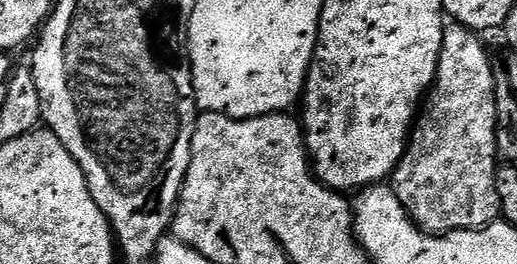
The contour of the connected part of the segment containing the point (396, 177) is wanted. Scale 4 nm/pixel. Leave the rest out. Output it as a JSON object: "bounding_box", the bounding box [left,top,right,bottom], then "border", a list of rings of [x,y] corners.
{"bounding_box":[391,25,501,235],"border":[[[460,25],[446,26],[443,33],[443,45],[439,53],[439,65],[437,75],[433,79],[433,86],[429,88],[427,98],[420,108],[419,114],[413,124],[413,130],[409,132],[409,141],[405,145],[405,152],[399,161],[397,168],[393,170],[391,176],[391,186],[399,197],[405,212],[409,218],[421,228],[422,231],[431,235],[448,235],[451,231],[478,231],[480,227],[485,227],[489,223],[498,222],[501,213],[501,202],[499,193],[495,189],[497,180],[497,168],[499,160],[497,158],[497,146],[495,137],[497,136],[497,126],[495,125],[495,89],[497,88],[497,75],[493,67],[489,64],[489,55],[485,52],[485,47],[481,44],[482,36],[476,31],[469,30],[468,27]]]}

